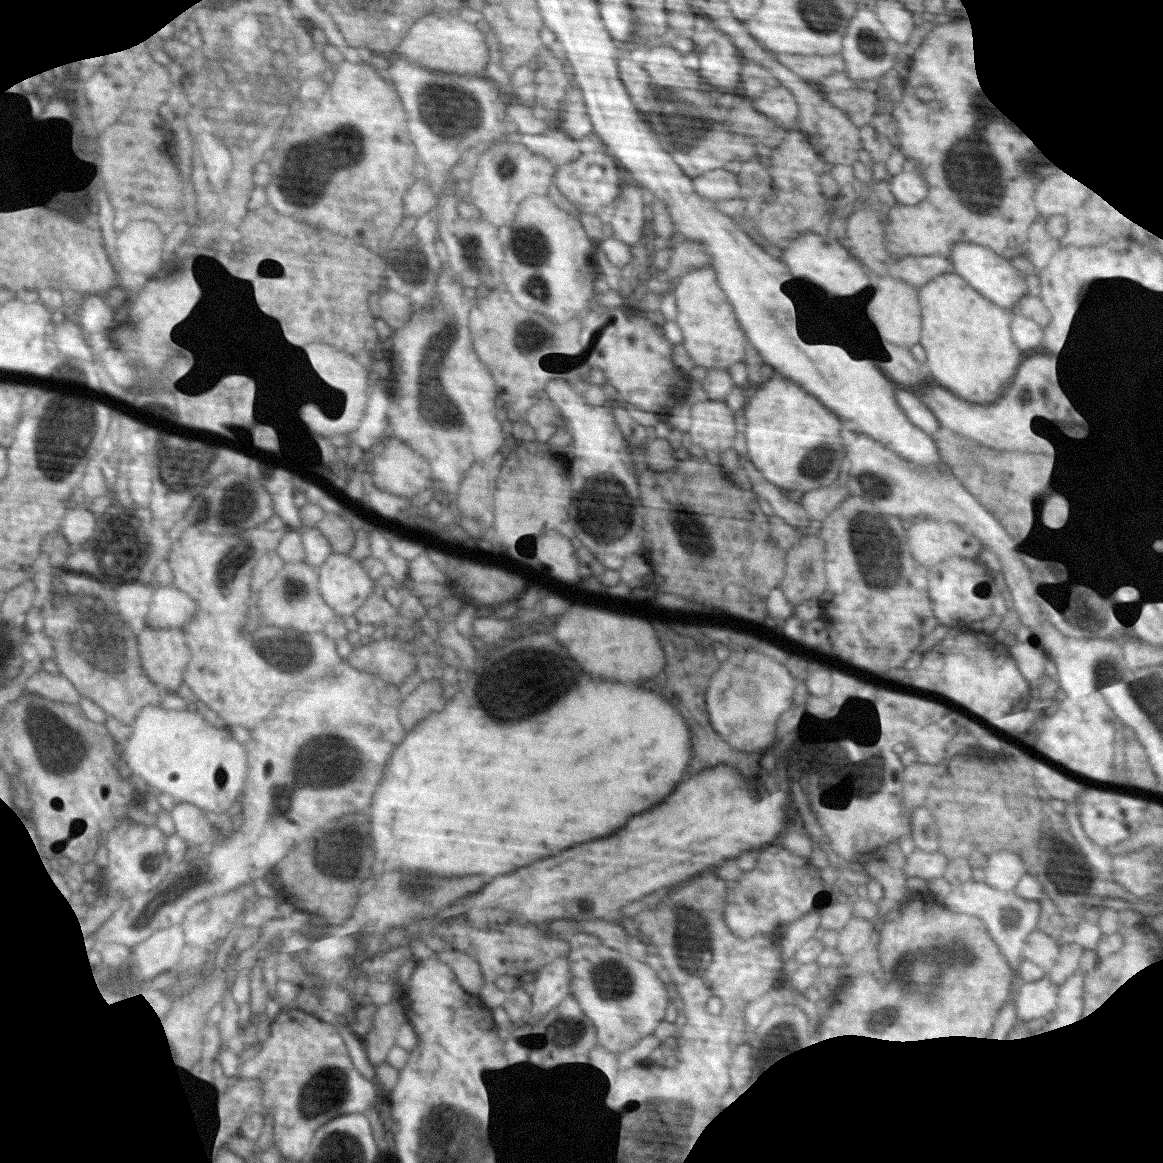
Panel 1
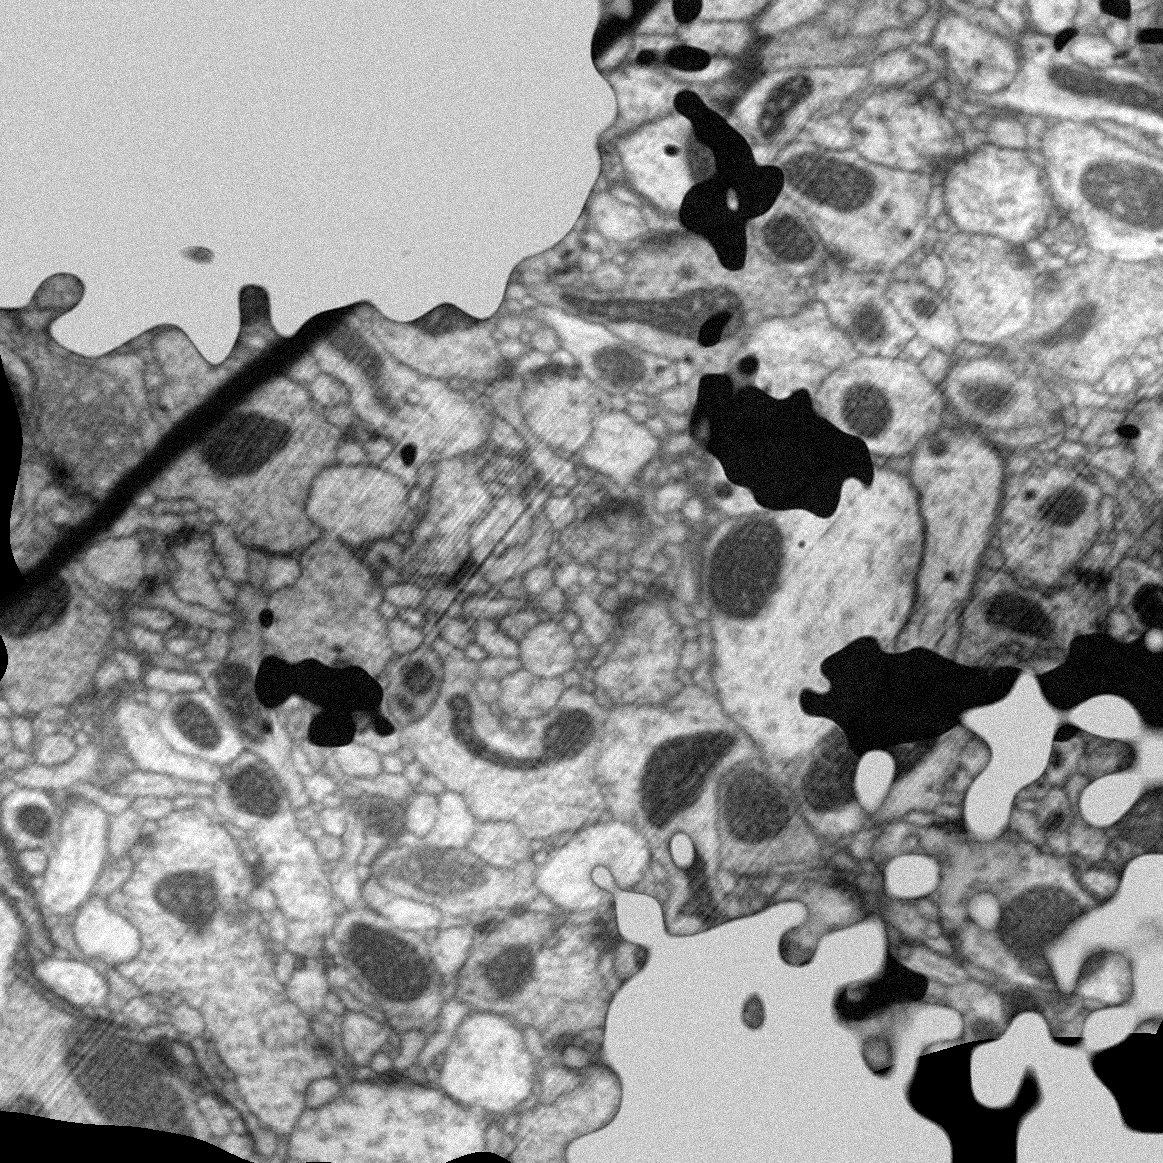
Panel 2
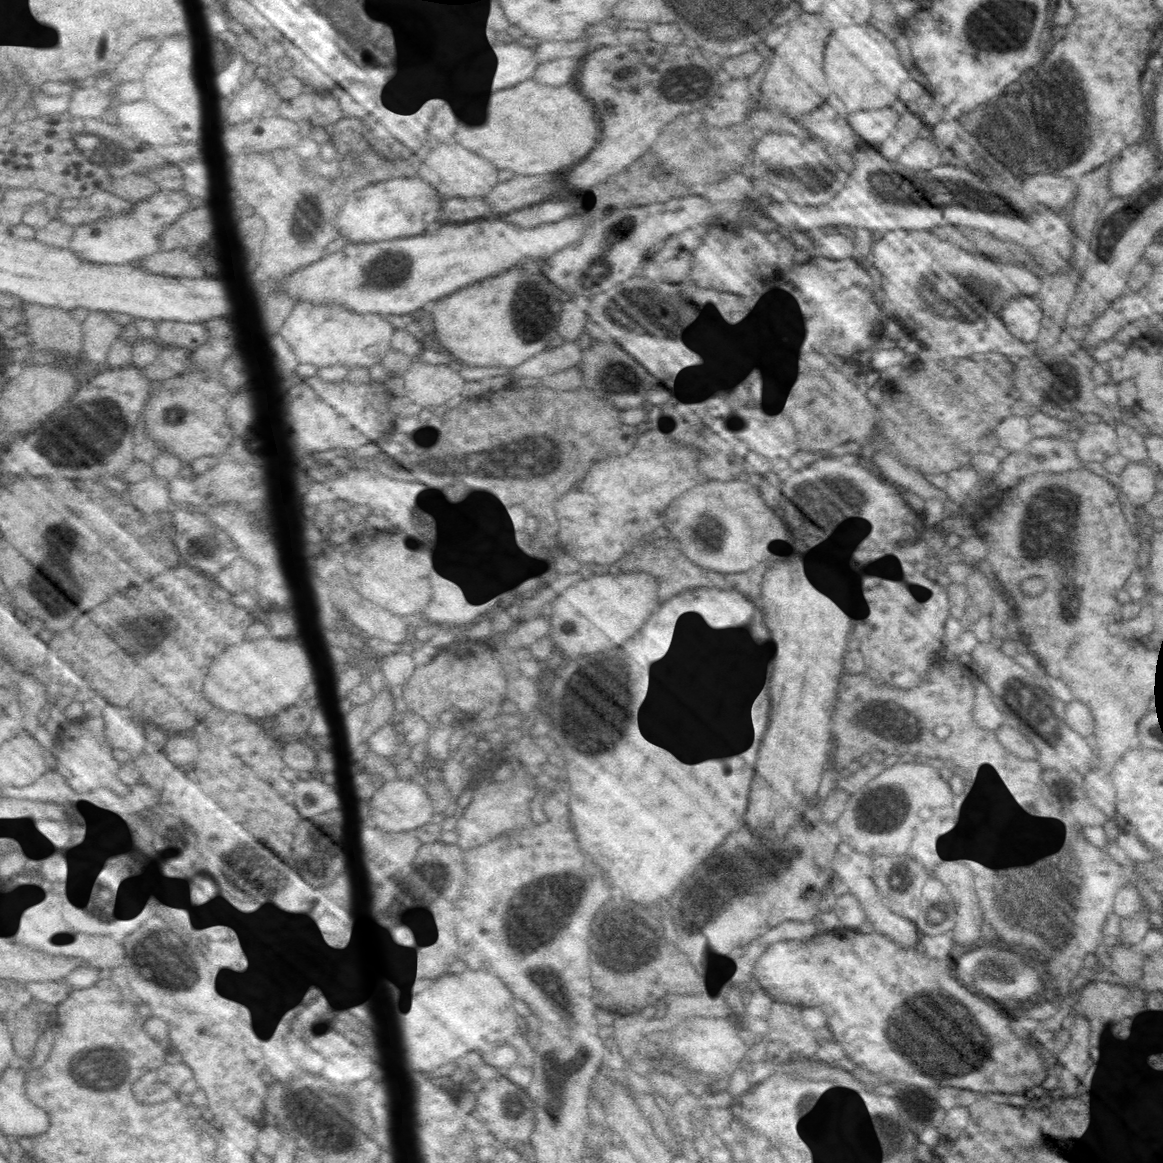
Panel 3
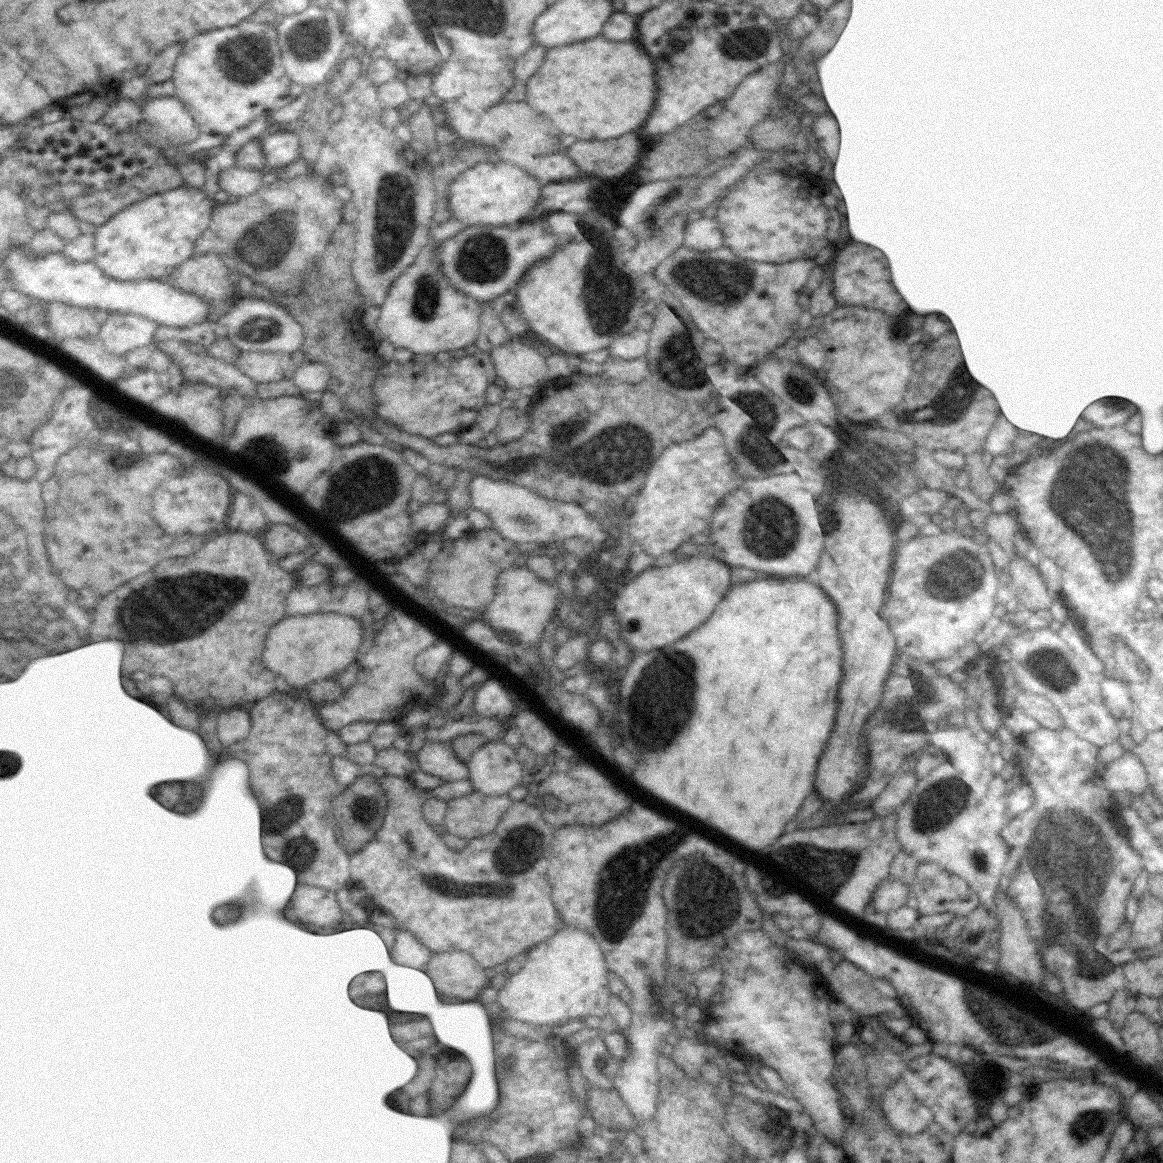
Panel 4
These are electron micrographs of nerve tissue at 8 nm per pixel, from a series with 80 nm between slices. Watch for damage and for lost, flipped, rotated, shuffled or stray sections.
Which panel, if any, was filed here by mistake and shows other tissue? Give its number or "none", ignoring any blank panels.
none

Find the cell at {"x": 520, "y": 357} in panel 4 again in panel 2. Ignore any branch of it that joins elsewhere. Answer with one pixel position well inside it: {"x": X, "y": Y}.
{"x": 617, "y": 223}

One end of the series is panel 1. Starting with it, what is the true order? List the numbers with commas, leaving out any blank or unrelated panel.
1, 3, 2, 4

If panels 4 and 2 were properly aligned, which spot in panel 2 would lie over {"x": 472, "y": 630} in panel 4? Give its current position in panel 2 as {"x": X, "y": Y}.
{"x": 561, "y": 464}

